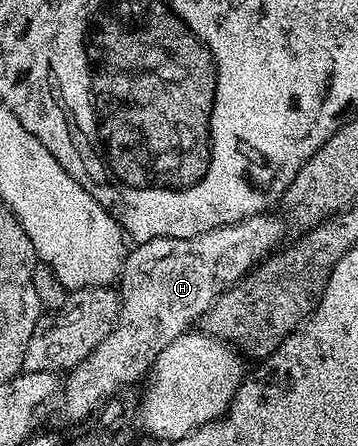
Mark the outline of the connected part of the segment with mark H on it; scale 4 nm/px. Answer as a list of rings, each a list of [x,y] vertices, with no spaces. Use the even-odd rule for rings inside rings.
[[[268,214],[251,215],[237,223],[222,225],[218,229],[210,229],[194,237],[154,237],[145,243],[136,243],[133,251],[131,248],[125,254],[124,267],[118,280],[120,297],[118,321],[106,337],[106,341],[102,341],[102,345],[98,345],[94,353],[90,353],[86,361],[82,361],[67,372],[65,379],[68,380],[65,383],[63,380],[62,383],[66,418],[87,420],[95,416],[109,399],[119,396],[121,394],[119,391],[123,387],[136,382],[139,384],[152,370],[152,362],[156,360],[158,353],[162,353],[162,349],[166,349],[170,341],[174,341],[189,330],[227,287],[233,287],[237,281],[243,279],[277,246],[275,243],[279,241],[280,234],[284,231],[285,220]]]

